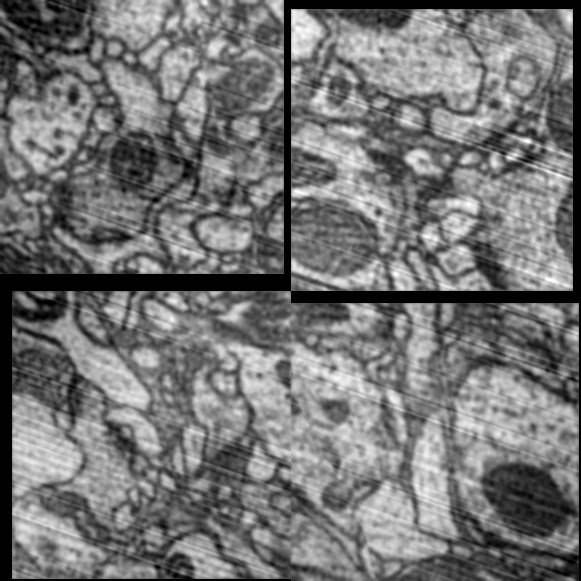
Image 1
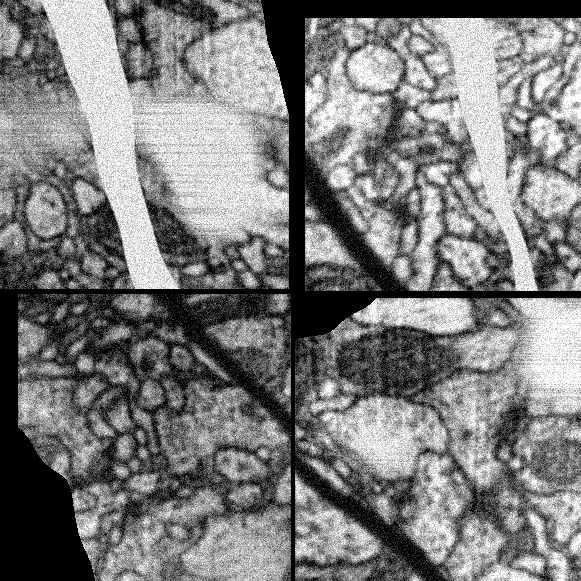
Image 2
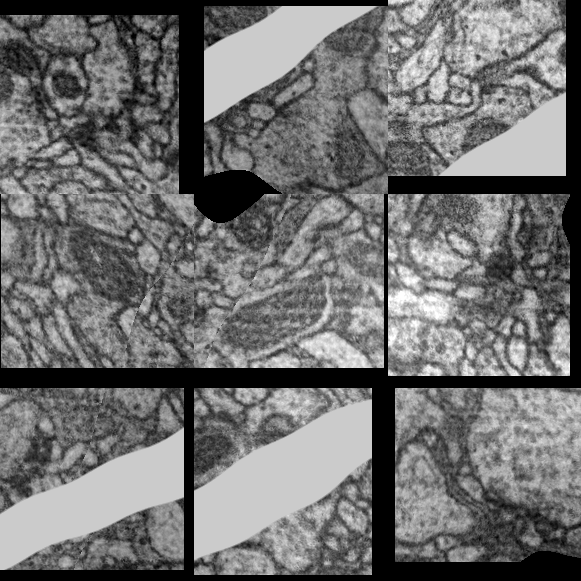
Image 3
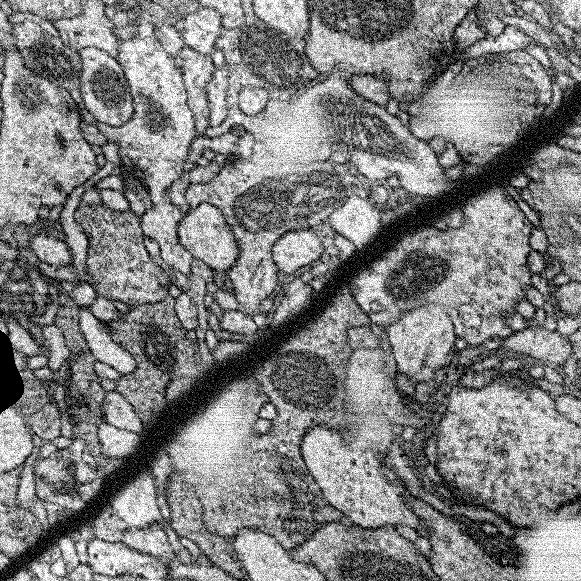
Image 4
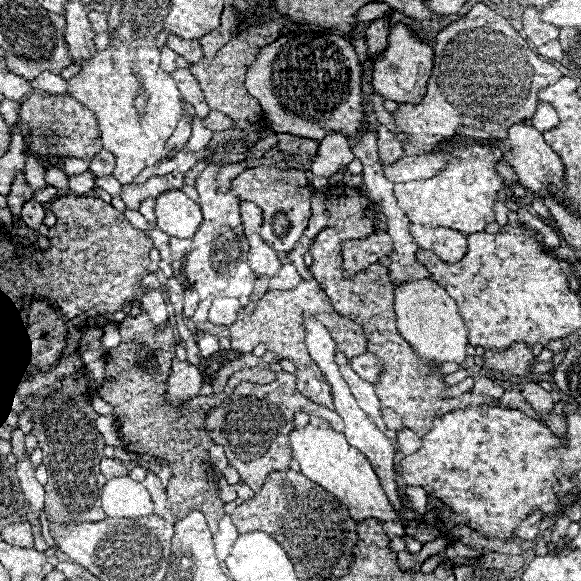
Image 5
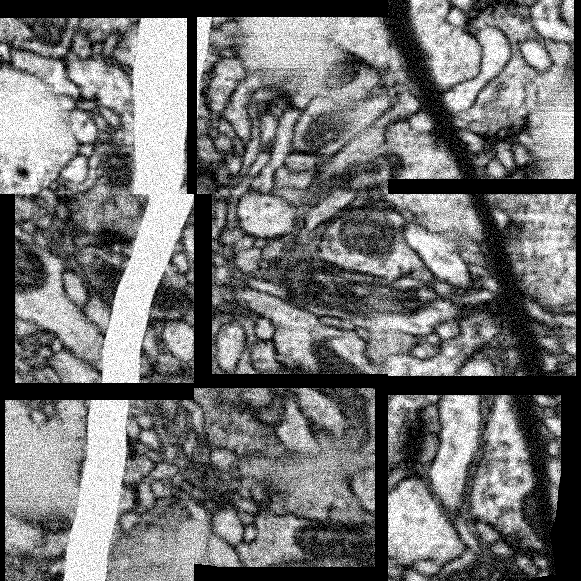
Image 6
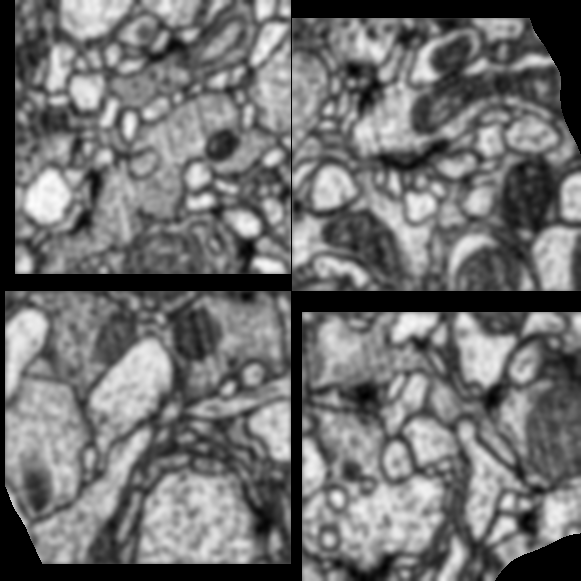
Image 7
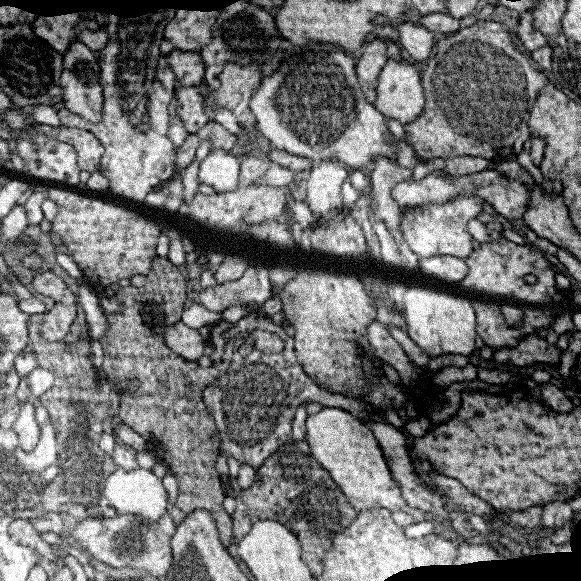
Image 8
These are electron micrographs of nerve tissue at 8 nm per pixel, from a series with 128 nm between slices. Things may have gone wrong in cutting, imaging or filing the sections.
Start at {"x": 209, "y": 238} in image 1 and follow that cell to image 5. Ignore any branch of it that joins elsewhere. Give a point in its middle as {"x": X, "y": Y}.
{"x": 178, "y": 216}

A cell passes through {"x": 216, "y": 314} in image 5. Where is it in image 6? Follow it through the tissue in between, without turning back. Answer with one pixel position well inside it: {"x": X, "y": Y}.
{"x": 248, "y": 261}

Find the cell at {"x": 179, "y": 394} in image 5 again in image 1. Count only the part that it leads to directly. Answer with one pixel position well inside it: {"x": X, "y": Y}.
{"x": 148, "y": 358}

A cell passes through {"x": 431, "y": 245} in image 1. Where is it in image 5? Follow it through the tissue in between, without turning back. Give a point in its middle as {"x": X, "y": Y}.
{"x": 462, "y": 197}

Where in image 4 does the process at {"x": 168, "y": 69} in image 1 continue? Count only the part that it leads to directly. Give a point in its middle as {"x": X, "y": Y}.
{"x": 197, "y": 67}

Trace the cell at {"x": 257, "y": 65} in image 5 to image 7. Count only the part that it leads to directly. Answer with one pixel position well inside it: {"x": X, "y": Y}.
{"x": 486, "y": 280}

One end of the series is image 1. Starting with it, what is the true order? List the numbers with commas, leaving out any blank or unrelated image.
1, 6, 2, 3, 4, 7, 8, 5

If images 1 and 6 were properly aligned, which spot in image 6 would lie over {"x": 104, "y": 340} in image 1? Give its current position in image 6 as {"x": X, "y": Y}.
{"x": 94, "y": 316}

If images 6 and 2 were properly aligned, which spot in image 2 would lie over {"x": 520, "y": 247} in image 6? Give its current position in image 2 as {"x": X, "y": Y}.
{"x": 93, "y": 404}

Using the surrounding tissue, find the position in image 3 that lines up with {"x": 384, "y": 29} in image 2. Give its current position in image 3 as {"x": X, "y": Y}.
{"x": 178, "y": 237}

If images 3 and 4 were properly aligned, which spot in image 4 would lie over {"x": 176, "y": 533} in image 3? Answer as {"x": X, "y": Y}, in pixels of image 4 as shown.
{"x": 147, "y": 507}

